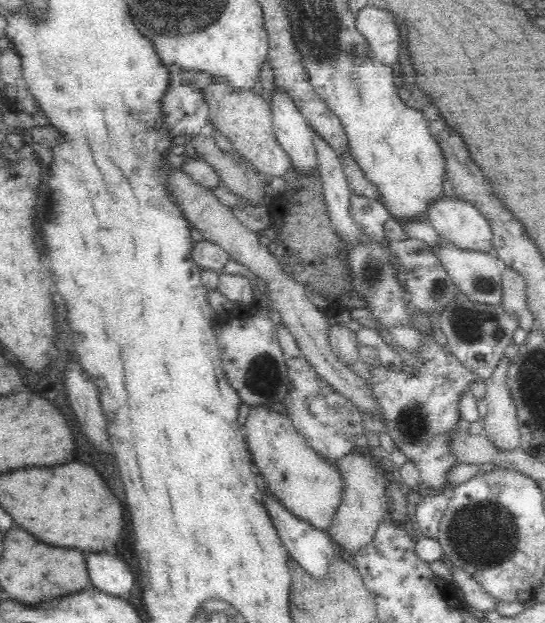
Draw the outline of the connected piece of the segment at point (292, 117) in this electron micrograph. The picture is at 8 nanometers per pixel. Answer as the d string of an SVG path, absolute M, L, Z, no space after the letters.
M277 86L272 91L269 104L274 135L291 158L292 167L303 174L317 170L313 130L295 106L293 98Z

